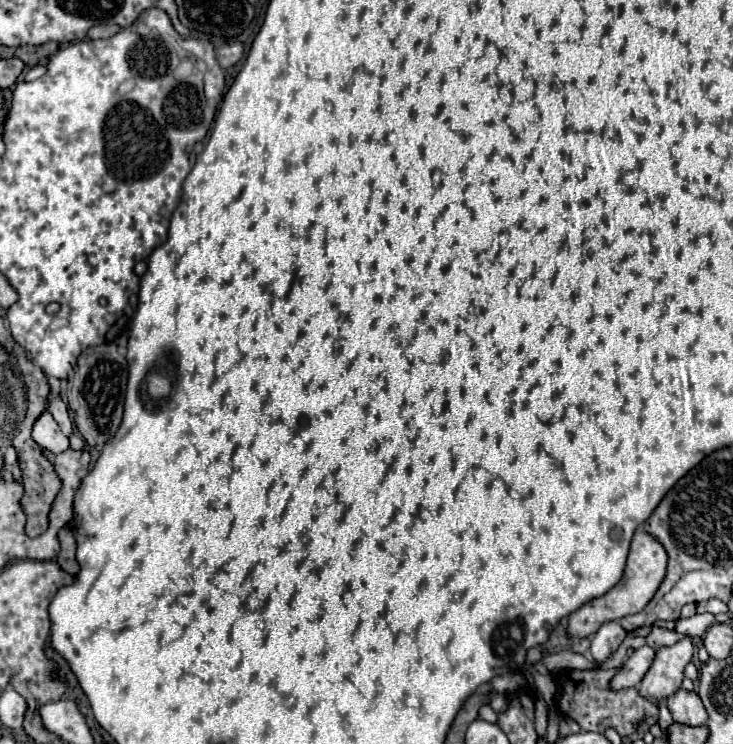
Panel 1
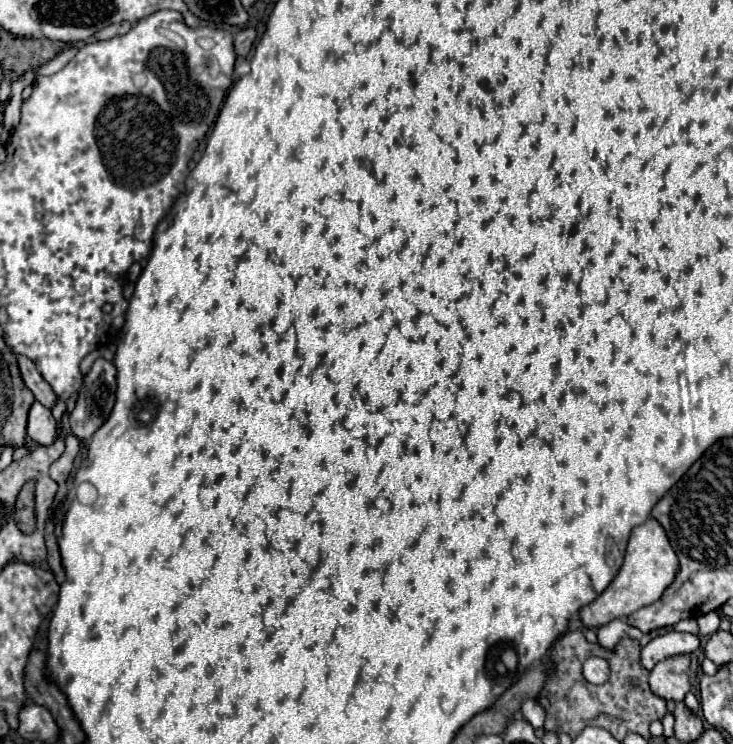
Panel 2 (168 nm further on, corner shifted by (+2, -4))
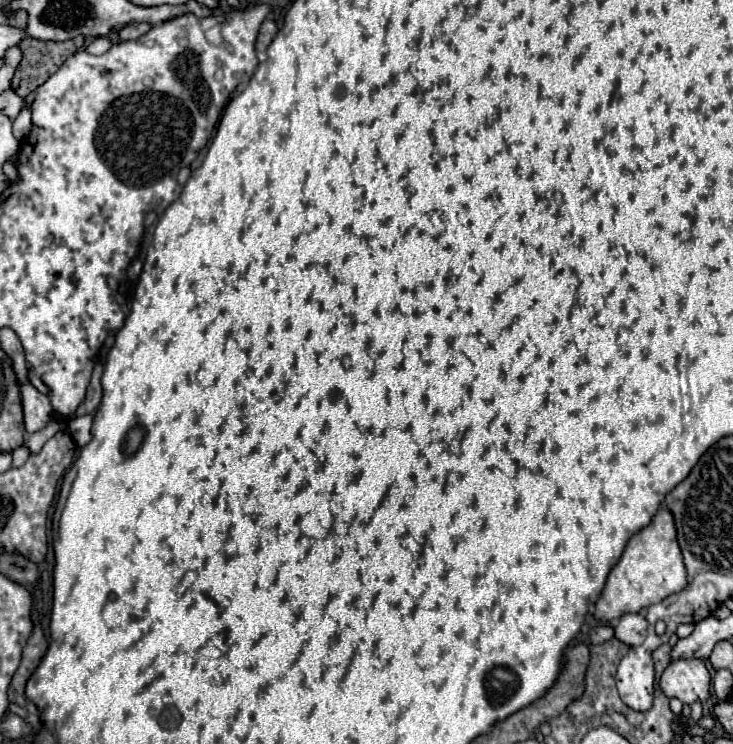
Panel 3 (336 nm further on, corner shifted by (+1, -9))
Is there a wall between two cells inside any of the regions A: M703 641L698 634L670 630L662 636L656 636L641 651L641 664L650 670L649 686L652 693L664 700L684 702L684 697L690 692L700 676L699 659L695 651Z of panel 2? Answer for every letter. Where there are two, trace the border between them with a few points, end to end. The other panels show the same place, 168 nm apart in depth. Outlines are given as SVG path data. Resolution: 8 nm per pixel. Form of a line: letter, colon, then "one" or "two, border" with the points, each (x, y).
A: two, border (694, 654), (674, 654), (660, 660), (650, 670)

